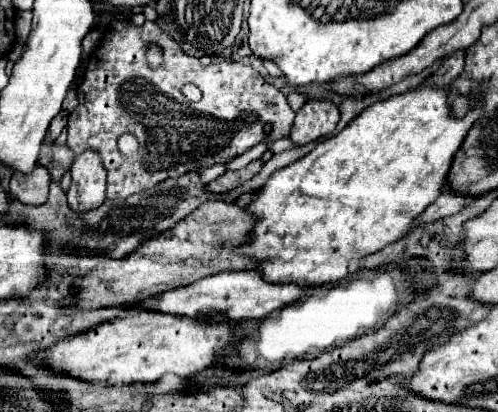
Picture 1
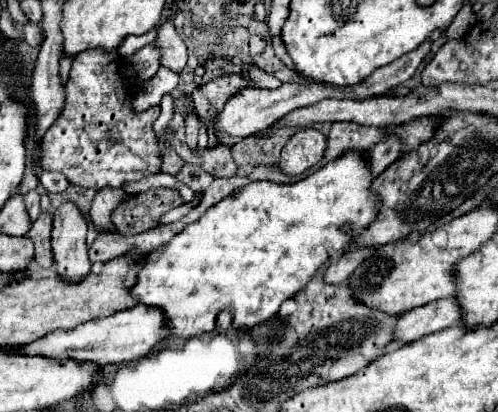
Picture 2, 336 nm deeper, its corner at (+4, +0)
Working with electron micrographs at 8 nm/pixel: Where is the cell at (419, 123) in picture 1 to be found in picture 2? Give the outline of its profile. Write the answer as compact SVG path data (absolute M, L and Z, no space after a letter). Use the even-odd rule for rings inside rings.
M347 150L343 156L327 162L323 168L319 168L315 174L293 182L293 184L275 184L275 182L251 182L247 186L243 186L241 190L237 190L237 194L231 194L229 198L223 198L221 202L217 202L215 206L211 206L201 220L189 224L183 232L179 232L171 242L165 244L165 248L159 252L157 260L147 262L143 266L143 270L137 276L137 282L133 286L133 296L137 296L143 304L147 306L159 306L163 308L163 312L167 314L167 322L169 322L169 332L171 336L177 338L193 338L199 334L207 334L207 332L215 332L217 326L217 316L221 310L229 310L231 318L233 318L233 328L251 328L255 324L261 324L265 320L269 320L271 316L277 316L281 302L285 302L287 298L295 296L301 288L305 288L305 284L309 282L309 278L315 276L315 272L329 262L331 252L345 252L349 250L349 246L353 244L353 238L357 234L361 234L361 230L369 228L371 220L375 220L377 216L377 208L379 208L379 194L371 188L373 184L373 176L369 174L369 166L365 166L365 156L359 150ZM375 212L375 214L373 214ZM343 226L351 226L349 230L343 230Z

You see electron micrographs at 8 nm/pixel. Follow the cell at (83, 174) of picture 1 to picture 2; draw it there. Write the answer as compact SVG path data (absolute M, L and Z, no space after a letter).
M65 200L53 214L53 258L57 262L57 272L69 282L77 282L91 272L91 262L87 256L87 220L81 208Z

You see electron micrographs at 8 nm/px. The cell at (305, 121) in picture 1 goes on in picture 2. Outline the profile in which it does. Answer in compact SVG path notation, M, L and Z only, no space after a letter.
M317 128L297 130L281 150L281 168L287 174L301 174L315 166L327 148L327 138Z

